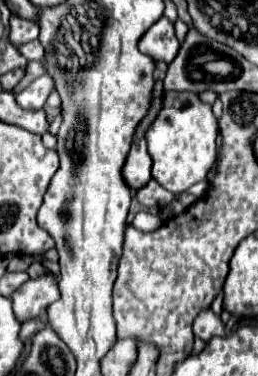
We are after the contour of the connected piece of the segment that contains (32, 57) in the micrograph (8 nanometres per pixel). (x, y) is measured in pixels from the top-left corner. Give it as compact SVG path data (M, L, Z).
M31 41L31 43L23 45L23 47L19 47L19 51L29 61L43 61L43 55L45 55L45 49L43 49L43 45L39 41Z

